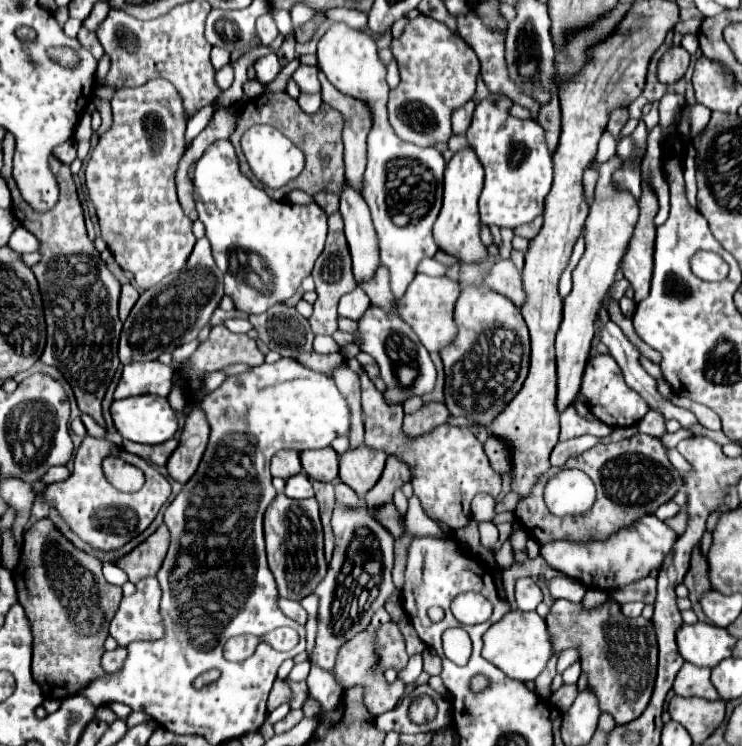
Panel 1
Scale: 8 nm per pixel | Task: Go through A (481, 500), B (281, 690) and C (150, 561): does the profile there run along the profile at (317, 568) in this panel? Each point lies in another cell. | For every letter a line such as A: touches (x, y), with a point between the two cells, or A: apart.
A: apart
B: apart
C: apart

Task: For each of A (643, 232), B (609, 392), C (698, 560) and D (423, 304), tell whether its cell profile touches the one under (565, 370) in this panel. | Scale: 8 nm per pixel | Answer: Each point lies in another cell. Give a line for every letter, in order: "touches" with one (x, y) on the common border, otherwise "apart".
A: touches (633, 230)
B: touches (582, 376)
C: apart
D: apart

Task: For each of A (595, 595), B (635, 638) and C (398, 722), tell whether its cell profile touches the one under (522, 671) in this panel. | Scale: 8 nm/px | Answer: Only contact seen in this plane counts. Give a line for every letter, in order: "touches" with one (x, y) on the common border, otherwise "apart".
A: apart
B: touches (549, 636)
C: apart

